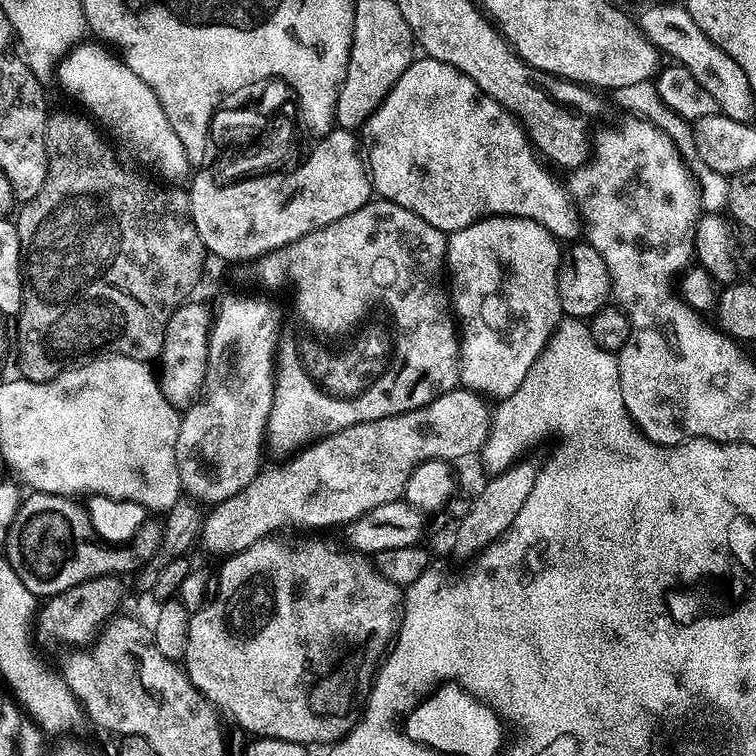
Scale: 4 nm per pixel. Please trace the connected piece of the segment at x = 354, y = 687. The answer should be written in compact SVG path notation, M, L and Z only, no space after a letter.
M273 534L267 540L254 542L241 552L233 552L223 561L220 576L214 580L214 595L204 607L188 617L190 630L186 638L186 654L182 667L187 672L190 682L225 717L228 716L240 728L253 732L253 737L278 738L286 742L313 746L312 744L331 745L341 740L350 731L354 723L352 707L356 704L356 696L363 697L371 688L376 669L387 653L394 637L400 627L402 615L402 588L401 585L390 582L379 569L376 568L375 559L371 555L357 551L352 546L343 548L332 540L319 540L319 535L312 534L309 540L292 540L287 544L280 540L279 535Z

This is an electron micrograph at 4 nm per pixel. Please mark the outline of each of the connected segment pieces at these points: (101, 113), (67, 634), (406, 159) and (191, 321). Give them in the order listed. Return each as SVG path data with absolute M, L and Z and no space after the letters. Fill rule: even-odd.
M80 42L75 47L68 49L61 57L54 71L55 79L60 79L64 92L73 96L98 123L104 124L108 132L140 164L152 164L156 172L164 180L180 180L186 169L186 150L182 150L182 142L176 140L174 126L170 126L170 118L166 118L166 110L162 110L162 102L130 70L130 66L113 54L103 43Z
M119 575L99 576L82 582L56 596L49 596L39 605L34 632L52 644L88 644L100 636L102 629L117 615L124 600L124 584Z
M425 55L413 59L412 65L405 70L402 78L398 78L398 82L390 90L390 94L386 94L386 98L378 106L378 110L374 110L374 114L370 114L370 118L364 123L362 148L366 153L368 177L372 179L373 193L381 200L389 200L414 214L418 214L418 218L426 218L426 222L430 222L430 226L434 226L442 233L457 232L474 222L486 219L488 216L517 216L518 218L530 218L534 222L538 222L538 226L542 226L560 242L572 242L579 237L576 236L579 232L581 235L580 211L577 210L572 195L568 193L565 181L563 179L559 180L555 176L557 173L538 155L530 139L528 128L517 120L511 112L505 110L501 104L494 102L494 98L487 96L473 80L466 78L466 74L462 74L462 70L454 70L454 66L446 66L446 62L438 62L434 58Z
M185 303L173 312L166 326L164 345L158 357L158 379L162 394L172 404L187 406L200 394L204 385L206 362L208 361L208 333L210 312L200 304Z

